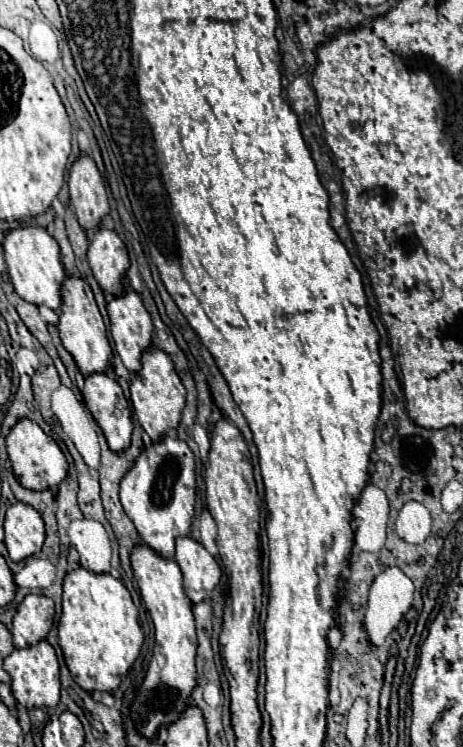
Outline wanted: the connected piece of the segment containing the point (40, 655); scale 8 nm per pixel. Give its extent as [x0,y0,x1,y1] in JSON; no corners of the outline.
[5,641,61,709]

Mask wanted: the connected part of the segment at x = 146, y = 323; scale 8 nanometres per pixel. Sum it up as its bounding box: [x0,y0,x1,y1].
[107,289,153,375]

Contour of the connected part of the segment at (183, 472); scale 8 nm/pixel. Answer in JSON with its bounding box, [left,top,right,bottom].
[121,437,195,559]

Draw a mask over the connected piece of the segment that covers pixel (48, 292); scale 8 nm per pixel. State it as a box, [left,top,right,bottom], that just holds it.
[3,227,65,311]

